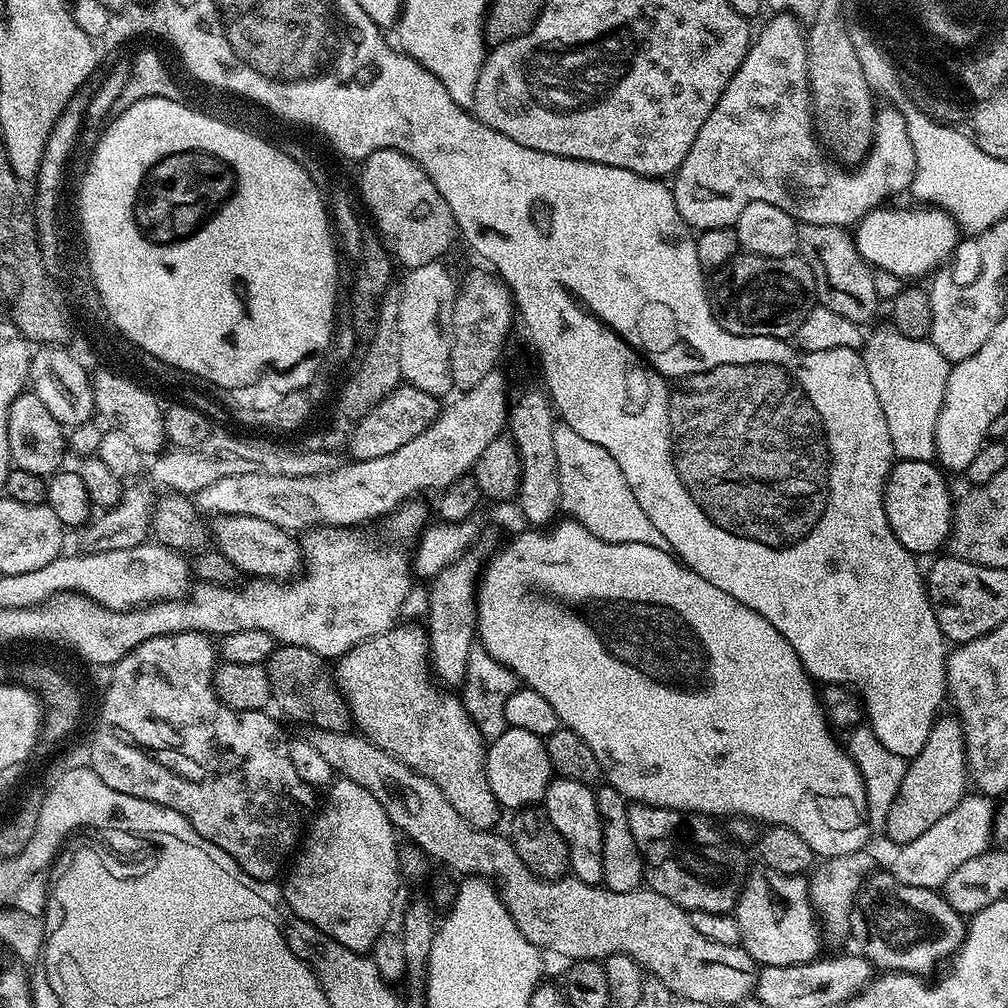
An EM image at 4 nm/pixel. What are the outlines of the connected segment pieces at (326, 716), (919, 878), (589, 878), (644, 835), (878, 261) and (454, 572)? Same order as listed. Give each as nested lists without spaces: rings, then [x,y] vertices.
[[[280,644],[267,662],[268,677],[272,686],[272,699],[275,707],[280,707],[286,715],[308,728],[322,730],[345,731],[353,723],[352,709],[348,706],[348,699],[340,693],[340,685],[336,683],[333,669],[328,668],[329,661],[325,657],[314,654],[314,650],[306,650],[306,646],[290,646]]]
[[[983,794],[965,795],[964,799],[946,814],[946,818],[938,818],[930,830],[925,830],[914,842],[899,845],[896,861],[890,865],[890,871],[898,882],[930,888],[943,889],[946,878],[962,866],[962,862],[970,862],[970,858],[978,858],[989,851],[994,840],[992,822],[996,819],[996,808],[993,801]]]
[[[561,776],[548,783],[548,789],[542,801],[542,807],[548,813],[550,822],[562,834],[568,847],[568,866],[571,875],[587,884],[600,884],[604,879],[602,866],[602,822],[598,814],[596,793],[589,785],[574,782]]]
[[[638,803],[629,807],[628,817],[634,842],[638,842],[638,850],[644,859],[646,884],[651,891],[662,894],[662,898],[670,898],[670,902],[688,912],[706,910],[731,913],[735,909],[748,880],[748,852],[729,838],[713,817],[703,816],[701,812],[679,812],[673,808]]]
[[[892,206],[872,209],[854,225],[854,239],[858,254],[862,254],[865,262],[881,273],[884,271],[892,276],[901,276],[904,282],[919,281],[919,276],[934,271],[944,259],[945,263],[961,243],[962,233],[956,219],[943,208],[935,206],[888,207]]]
[[[469,550],[460,559],[446,566],[431,577],[432,589],[428,592],[428,643],[430,645],[430,663],[432,671],[448,684],[463,685],[466,674],[466,662],[470,658],[477,639],[476,630],[476,594],[478,581],[482,575],[482,560]]]

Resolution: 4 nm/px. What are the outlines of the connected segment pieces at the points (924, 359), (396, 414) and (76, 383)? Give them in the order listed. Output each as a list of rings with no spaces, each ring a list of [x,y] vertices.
[[[887,328],[874,333],[862,347],[861,356],[866,362],[866,372],[873,383],[889,427],[893,455],[910,461],[932,460],[936,452],[937,418],[944,401],[946,382],[951,372],[951,361],[938,353],[930,340],[912,339]]]
[[[401,383],[356,423],[346,445],[347,451],[352,451],[351,459],[369,460],[382,458],[382,454],[394,454],[394,450],[406,446],[406,442],[418,438],[422,430],[430,427],[439,416],[441,407],[441,401],[437,397],[418,390],[413,384]]]
[[[43,345],[37,347],[29,357],[28,381],[30,390],[46,405],[56,421],[64,428],[73,428],[89,423],[95,415],[94,387],[89,371],[65,347]]]

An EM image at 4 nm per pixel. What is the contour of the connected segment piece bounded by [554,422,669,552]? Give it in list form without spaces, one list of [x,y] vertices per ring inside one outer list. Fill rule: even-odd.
[[[560,422],[554,430],[554,454],[558,457],[559,507],[563,511],[565,508],[571,519],[606,542],[642,542],[663,552],[669,551],[658,526],[654,526],[654,522],[646,518],[646,510],[638,506],[638,498],[634,498],[634,490],[630,490],[630,482],[626,482],[626,474],[622,474],[618,462],[614,462],[602,446],[590,442],[590,438],[582,438],[582,434]]]

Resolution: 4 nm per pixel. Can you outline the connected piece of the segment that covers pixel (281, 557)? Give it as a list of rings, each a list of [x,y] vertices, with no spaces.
[[[250,514],[218,516],[211,521],[210,536],[215,551],[221,552],[237,573],[248,578],[265,578],[285,582],[301,575],[304,568],[304,549],[301,541],[285,528],[274,526],[262,518],[250,518]]]

